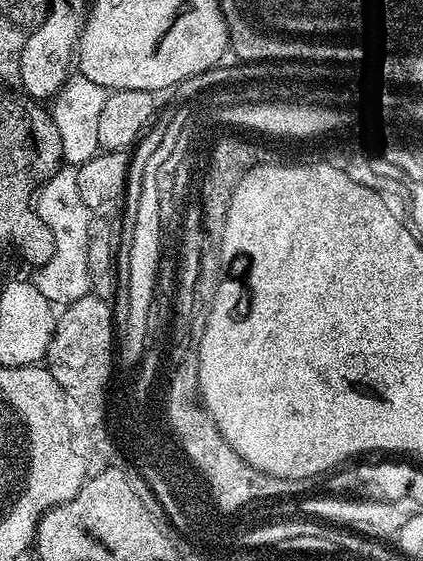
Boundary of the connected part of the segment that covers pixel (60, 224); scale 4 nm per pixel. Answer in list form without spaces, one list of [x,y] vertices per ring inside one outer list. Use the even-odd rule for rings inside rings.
[[[60,166],[53,176],[42,184],[35,199],[35,208],[43,223],[47,224],[47,229],[51,231],[53,249],[51,259],[33,271],[33,285],[39,287],[39,291],[42,291],[51,303],[70,303],[86,296],[91,290],[87,245],[93,211],[80,198],[76,166]]]

